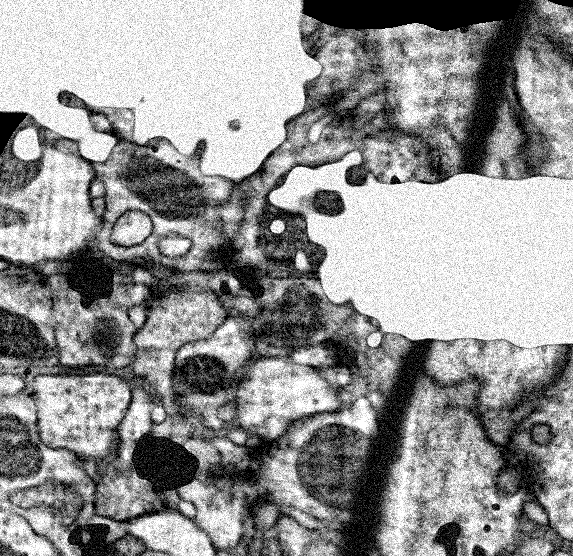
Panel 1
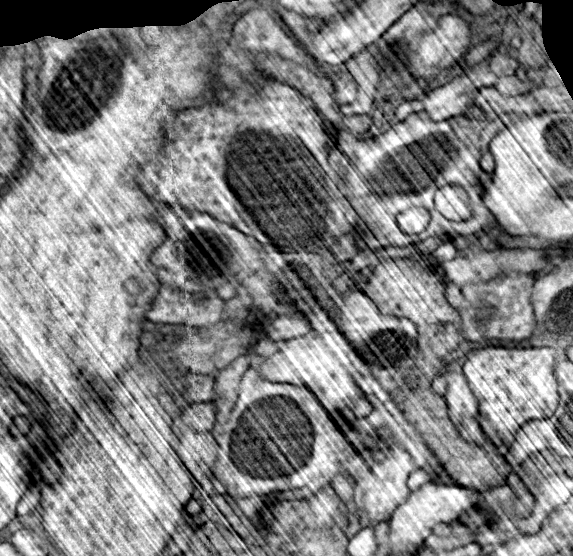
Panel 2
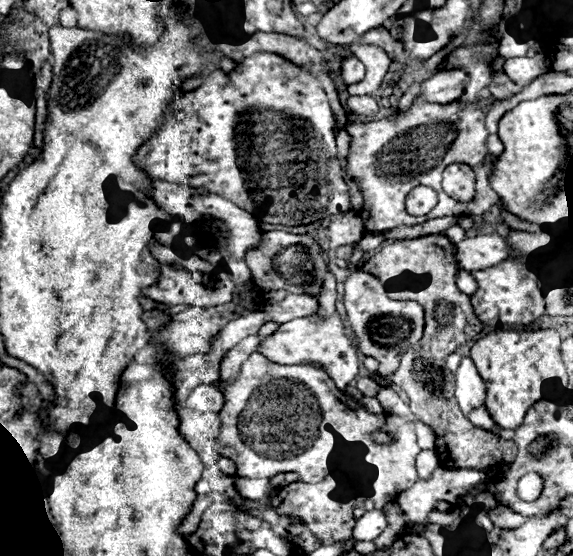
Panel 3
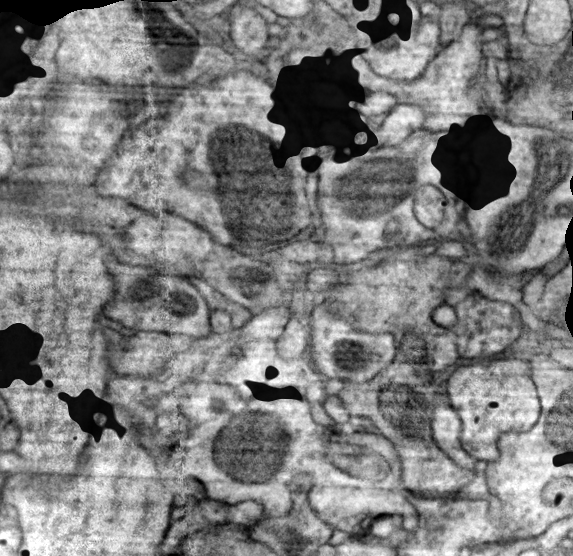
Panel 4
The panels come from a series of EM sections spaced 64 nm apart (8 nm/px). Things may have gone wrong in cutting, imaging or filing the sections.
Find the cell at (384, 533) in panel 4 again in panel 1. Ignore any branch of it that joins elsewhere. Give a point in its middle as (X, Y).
(168, 533)

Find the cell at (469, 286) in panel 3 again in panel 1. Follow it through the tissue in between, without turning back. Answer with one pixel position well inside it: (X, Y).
(137, 314)

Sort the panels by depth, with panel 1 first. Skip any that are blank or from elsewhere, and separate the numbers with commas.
1, 2, 3, 4

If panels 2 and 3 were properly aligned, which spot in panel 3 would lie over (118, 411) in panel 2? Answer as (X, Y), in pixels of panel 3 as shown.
(126, 392)

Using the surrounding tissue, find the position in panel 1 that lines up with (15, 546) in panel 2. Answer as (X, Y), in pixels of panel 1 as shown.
(550, 555)

